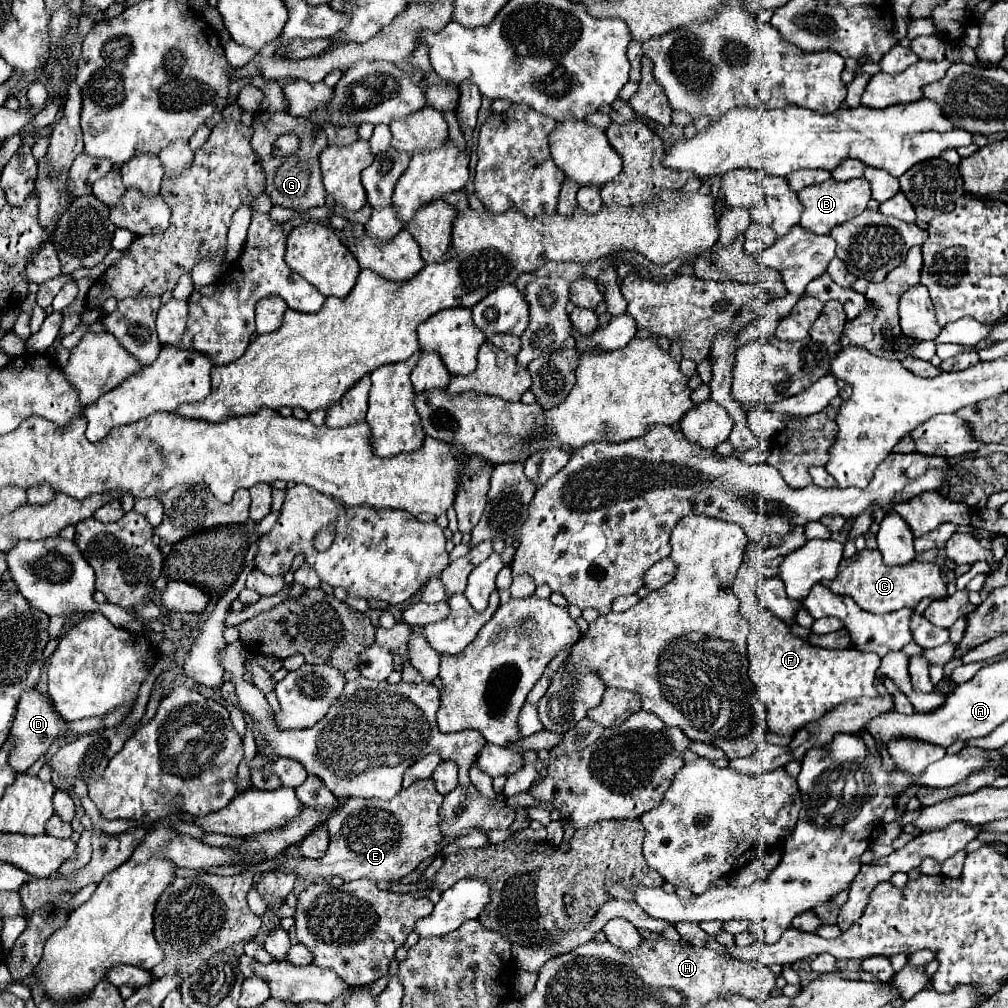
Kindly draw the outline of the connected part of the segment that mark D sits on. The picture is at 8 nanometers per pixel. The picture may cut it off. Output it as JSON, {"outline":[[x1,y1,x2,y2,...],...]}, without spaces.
{"outline":[[30,688,24,690,18,702,18,712,12,724,10,734,14,736,14,750,10,754,10,766,14,766,16,772,26,772,40,756,44,756,48,752,48,748,52,744,56,744,60,738,76,738,82,734,88,734,92,730,102,728,102,718,88,718,88,720,78,720,78,722,66,722,56,710,52,700,38,692,38,688]]}

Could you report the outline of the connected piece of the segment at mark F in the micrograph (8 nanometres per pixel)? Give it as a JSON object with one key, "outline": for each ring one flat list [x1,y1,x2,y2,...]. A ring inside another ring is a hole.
{"outline":[[740,574,734,582,734,592,742,602,740,614,750,622,748,636,748,674,756,686,756,696,768,706,768,734,776,744,786,746,798,726,818,720,828,710,838,706,842,700,860,696,878,696,876,692,876,670,880,666,880,656,862,650,828,650,814,646,802,638,790,634,788,626,774,616,764,602,756,596,756,606,752,606,756,590,756,578,750,582,750,574]]}

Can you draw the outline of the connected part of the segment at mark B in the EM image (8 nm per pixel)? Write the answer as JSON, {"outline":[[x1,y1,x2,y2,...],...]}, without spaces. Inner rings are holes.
{"outline":[[856,178,850,182,826,180,822,184,806,186,804,190,800,190,798,200,804,206,804,212,800,216,800,226,814,234,828,234,834,226,838,226,850,218,856,218,858,214,862,214,866,210,868,200,870,200,870,184,864,178]]}

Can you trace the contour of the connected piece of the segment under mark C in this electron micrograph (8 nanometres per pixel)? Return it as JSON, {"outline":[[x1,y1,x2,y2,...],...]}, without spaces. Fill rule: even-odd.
{"outline":[[860,550,852,558,840,562,838,576,828,584,834,594,850,596,862,610,872,614,886,614,900,608,916,608,916,604,926,596,944,598,946,586,940,576,940,568,932,562,908,562,902,566,886,566,878,550]]}

